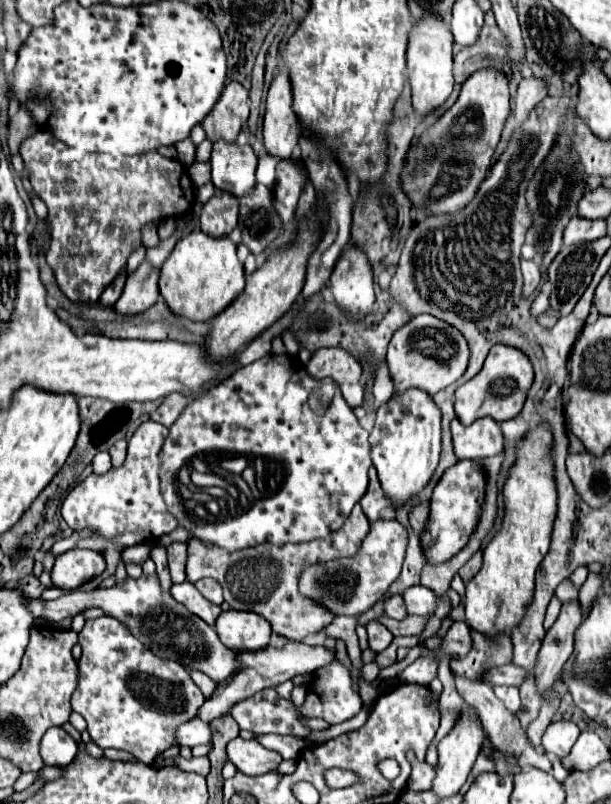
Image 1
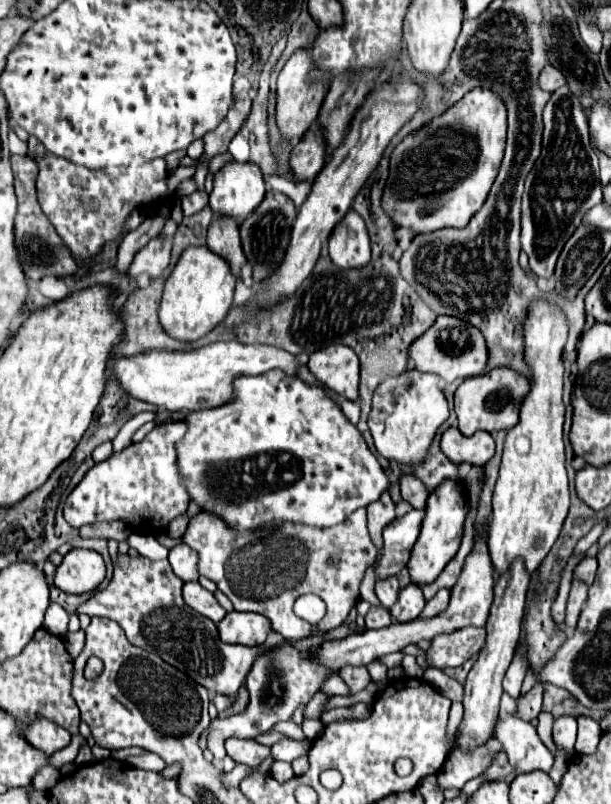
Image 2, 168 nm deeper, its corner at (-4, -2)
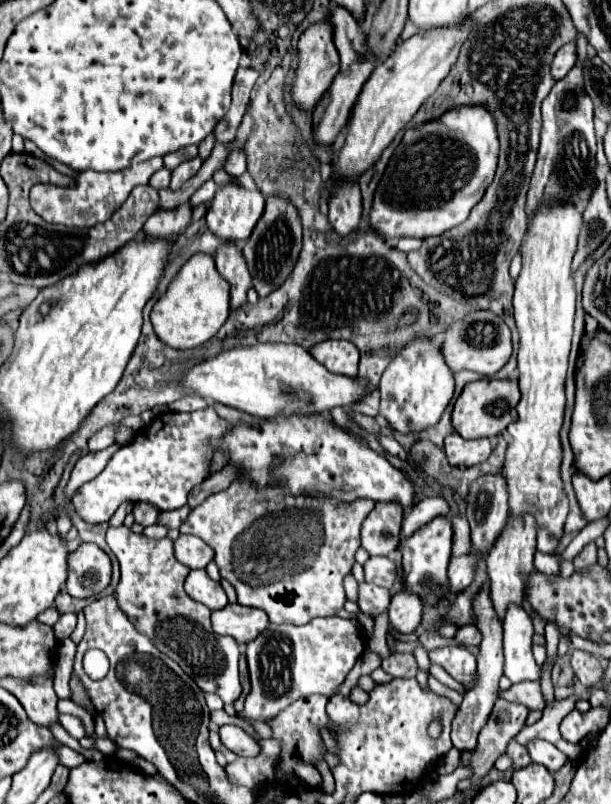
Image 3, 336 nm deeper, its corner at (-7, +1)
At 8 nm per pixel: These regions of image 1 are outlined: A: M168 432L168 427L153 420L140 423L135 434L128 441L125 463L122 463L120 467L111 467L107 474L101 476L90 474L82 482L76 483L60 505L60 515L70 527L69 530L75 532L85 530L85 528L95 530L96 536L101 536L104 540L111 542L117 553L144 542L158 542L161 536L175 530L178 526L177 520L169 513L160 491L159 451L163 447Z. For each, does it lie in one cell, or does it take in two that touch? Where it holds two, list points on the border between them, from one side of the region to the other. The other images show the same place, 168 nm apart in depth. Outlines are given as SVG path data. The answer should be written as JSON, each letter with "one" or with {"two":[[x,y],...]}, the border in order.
{"A":"one"}

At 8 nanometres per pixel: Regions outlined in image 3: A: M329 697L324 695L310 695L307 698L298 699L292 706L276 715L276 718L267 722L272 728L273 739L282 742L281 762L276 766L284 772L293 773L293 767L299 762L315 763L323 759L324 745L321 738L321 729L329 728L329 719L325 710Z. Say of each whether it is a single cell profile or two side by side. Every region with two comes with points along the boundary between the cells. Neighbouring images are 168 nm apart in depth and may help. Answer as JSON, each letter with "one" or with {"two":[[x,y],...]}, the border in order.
{"A":"one"}

